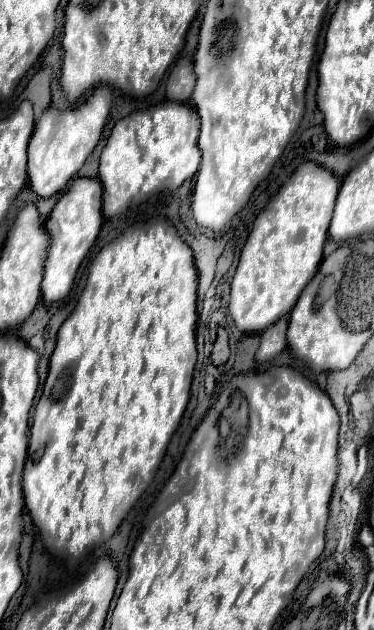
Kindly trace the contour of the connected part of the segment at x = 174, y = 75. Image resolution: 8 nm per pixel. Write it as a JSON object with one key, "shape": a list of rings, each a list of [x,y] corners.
{"shape":[[[188,57],[178,59],[168,75],[168,81],[166,81],[168,99],[180,101],[180,103],[188,101],[194,91],[194,83],[196,83],[196,75],[192,69],[192,61]]]}

